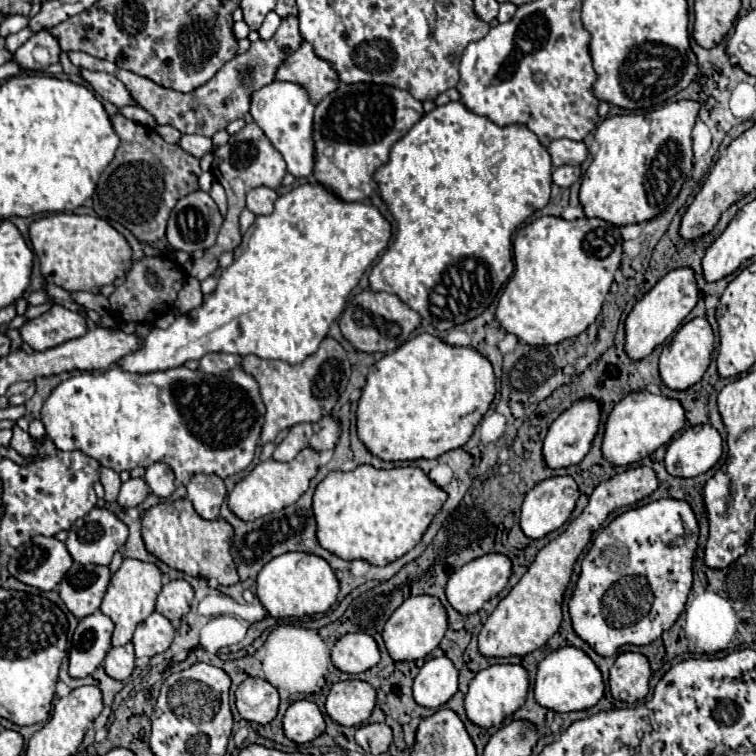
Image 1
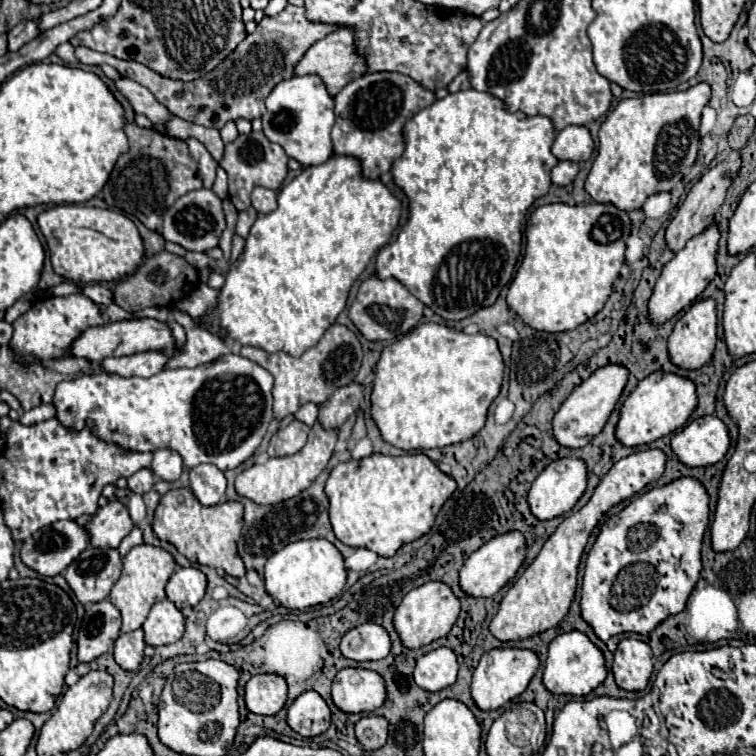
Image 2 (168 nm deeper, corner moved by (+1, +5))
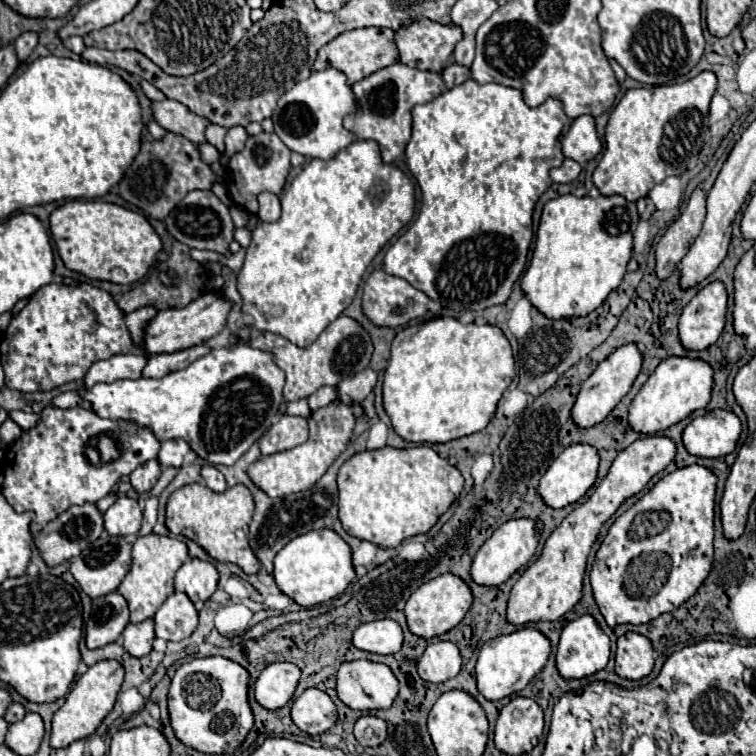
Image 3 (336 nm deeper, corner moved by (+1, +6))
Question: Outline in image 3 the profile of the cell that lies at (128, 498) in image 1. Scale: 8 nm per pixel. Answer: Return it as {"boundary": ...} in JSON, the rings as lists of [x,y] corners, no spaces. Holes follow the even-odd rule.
{"boundary":[[[152,459],[152,461],[146,461],[144,465],[140,465],[138,469],[132,471],[130,483],[132,483],[132,487],[134,487],[138,493],[146,493],[146,491],[150,491],[150,489],[156,485],[160,473],[162,473],[160,463],[158,463],[156,459]]]}

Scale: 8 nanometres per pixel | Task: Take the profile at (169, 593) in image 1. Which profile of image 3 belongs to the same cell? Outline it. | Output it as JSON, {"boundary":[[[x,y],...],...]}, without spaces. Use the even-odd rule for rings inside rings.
{"boundary":[[[188,559],[176,573],[176,591],[186,593],[194,603],[206,601],[216,591],[220,573],[210,561]]]}

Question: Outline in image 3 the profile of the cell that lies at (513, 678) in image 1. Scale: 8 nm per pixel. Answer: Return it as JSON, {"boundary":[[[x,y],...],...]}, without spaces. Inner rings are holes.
{"boundary":[[[534,627],[516,629],[510,635],[500,635],[496,639],[486,641],[480,649],[476,663],[476,679],[480,693],[490,701],[498,701],[502,697],[522,691],[536,677],[536,673],[544,669],[550,657],[550,649],[550,639]]]}

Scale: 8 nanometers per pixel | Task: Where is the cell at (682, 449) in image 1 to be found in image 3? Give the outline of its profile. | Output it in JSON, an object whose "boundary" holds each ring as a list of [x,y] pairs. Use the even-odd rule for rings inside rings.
{"boundary":[[[714,409],[694,417],[684,429],[684,445],[688,453],[698,457],[724,457],[736,449],[742,433],[740,419],[728,409]]]}

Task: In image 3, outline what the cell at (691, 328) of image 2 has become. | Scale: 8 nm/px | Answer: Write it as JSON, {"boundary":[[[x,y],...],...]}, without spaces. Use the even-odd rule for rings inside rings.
{"boundary":[[[712,281],[700,289],[684,307],[678,323],[680,341],[686,349],[706,349],[722,333],[728,311],[728,293],[722,281]]]}

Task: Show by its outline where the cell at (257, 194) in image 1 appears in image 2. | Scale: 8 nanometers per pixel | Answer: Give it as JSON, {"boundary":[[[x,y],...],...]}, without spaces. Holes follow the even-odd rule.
{"boundary":[[[256,186],[252,190],[252,206],[260,212],[260,214],[268,214],[276,208],[276,192],[274,190],[268,190],[268,188],[262,188],[262,186]]]}

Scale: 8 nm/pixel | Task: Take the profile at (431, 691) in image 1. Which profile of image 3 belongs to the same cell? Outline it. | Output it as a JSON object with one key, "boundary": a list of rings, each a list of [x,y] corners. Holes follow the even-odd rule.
{"boundary":[[[436,641],[430,643],[424,655],[418,661],[418,673],[424,681],[442,683],[458,675],[462,667],[462,657],[456,643],[450,641]]]}

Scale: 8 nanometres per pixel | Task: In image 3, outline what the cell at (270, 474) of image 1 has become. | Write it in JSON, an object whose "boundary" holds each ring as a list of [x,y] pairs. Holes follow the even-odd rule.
{"boundary":[[[332,401],[330,405],[316,409],[308,417],[308,423],[310,423],[308,441],[298,447],[266,455],[266,457],[258,459],[256,463],[252,463],[248,469],[252,481],[270,497],[284,497],[284,495],[298,493],[298,491],[312,487],[328,471],[328,467],[334,463],[334,459],[346,449],[346,445],[352,437],[354,421],[356,419],[354,419],[350,407],[342,405],[340,401]]]}

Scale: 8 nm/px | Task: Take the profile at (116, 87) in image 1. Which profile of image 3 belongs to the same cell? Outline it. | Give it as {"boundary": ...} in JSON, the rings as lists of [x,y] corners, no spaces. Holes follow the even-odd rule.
{"boundary":[[[172,99],[156,101],[156,103],[152,103],[152,107],[154,107],[154,119],[160,127],[164,127],[170,133],[182,135],[196,145],[206,143],[204,131],[210,125],[210,121],[206,121],[206,117],[190,113],[190,109],[186,109],[186,105],[172,101]]]}

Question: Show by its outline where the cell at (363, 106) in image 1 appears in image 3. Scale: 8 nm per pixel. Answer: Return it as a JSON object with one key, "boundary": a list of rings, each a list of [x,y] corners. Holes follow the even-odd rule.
{"boundary":[[[394,63],[354,83],[352,89],[358,99],[358,109],[360,109],[356,117],[362,117],[362,131],[354,131],[356,137],[374,139],[380,145],[382,159],[386,163],[392,163],[398,155],[404,153],[410,141],[410,127],[412,127],[410,111],[414,105],[408,101],[408,95],[418,95],[420,103],[428,103],[440,93],[444,93],[446,85],[442,81],[442,73],[426,73],[420,69],[410,69],[408,65],[402,65],[402,63]]]}

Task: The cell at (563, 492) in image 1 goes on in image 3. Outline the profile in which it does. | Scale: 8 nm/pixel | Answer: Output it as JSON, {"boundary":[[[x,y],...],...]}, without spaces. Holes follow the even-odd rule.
{"boundary":[[[570,445],[562,451],[562,455],[548,467],[548,471],[542,475],[540,479],[540,495],[542,499],[554,507],[554,509],[560,509],[560,507],[566,507],[566,505],[572,505],[576,503],[578,499],[582,499],[586,495],[586,491],[594,485],[596,481],[596,475],[598,475],[598,463],[600,463],[600,457],[598,457],[598,451],[592,447],[592,445]]]}

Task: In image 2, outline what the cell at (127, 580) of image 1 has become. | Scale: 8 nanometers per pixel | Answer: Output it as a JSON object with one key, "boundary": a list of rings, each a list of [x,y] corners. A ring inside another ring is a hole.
{"boundary":[[[148,544],[134,546],[124,556],[120,580],[112,586],[112,592],[110,592],[110,602],[122,614],[122,628],[120,628],[122,634],[132,632],[132,630],[138,630],[142,626],[142,622],[146,620],[146,614],[150,612],[152,604],[166,598],[164,586],[166,586],[166,582],[168,582],[172,570],[174,570],[174,566],[176,564],[174,564],[172,556],[166,550],[156,548],[156,546],[148,546]]]}

